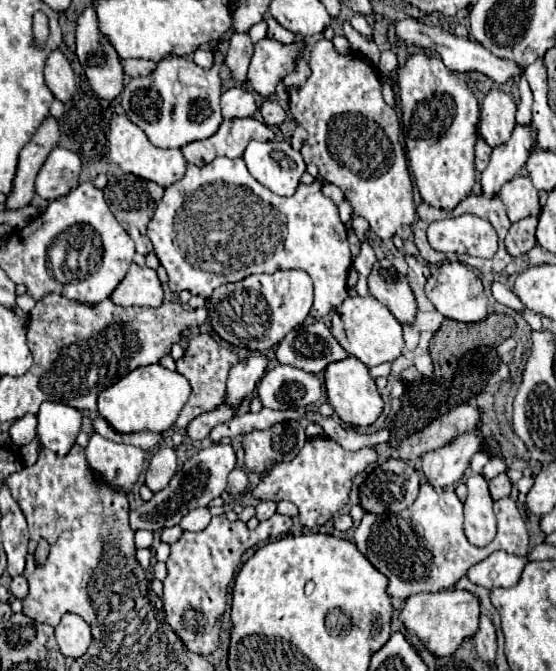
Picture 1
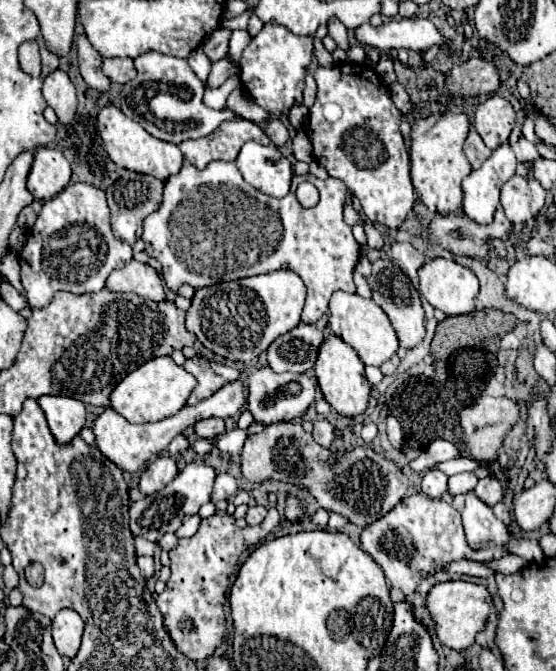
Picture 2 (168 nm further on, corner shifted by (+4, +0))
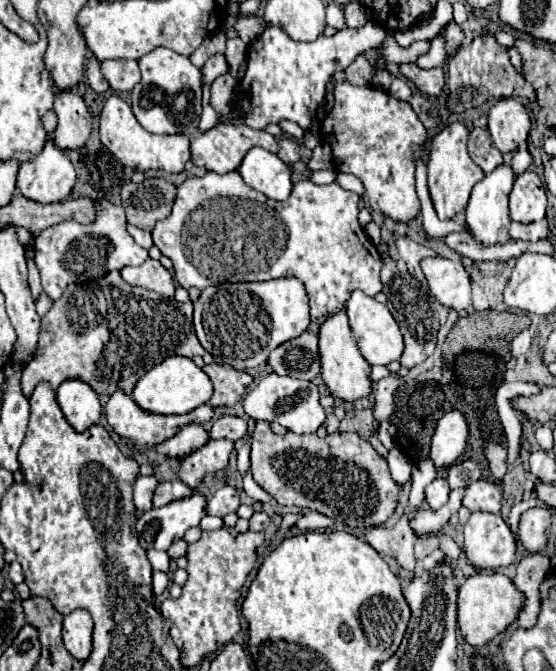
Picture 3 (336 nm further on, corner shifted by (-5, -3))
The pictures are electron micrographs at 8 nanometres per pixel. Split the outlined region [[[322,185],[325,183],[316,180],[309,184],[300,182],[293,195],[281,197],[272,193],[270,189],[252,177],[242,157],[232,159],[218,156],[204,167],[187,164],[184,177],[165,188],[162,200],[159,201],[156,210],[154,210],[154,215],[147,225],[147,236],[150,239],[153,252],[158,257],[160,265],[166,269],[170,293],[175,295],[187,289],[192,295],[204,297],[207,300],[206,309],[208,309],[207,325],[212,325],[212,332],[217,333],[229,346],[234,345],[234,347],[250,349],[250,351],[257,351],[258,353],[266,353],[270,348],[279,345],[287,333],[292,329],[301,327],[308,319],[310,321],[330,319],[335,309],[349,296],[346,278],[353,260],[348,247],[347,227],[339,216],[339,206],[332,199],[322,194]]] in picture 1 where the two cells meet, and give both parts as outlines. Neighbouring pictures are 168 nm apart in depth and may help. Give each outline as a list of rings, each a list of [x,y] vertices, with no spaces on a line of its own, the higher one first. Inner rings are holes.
[[[218,156],[214,161],[208,163],[208,165],[204,165],[204,167],[187,164],[184,177],[170,185],[170,187],[165,188],[162,200],[159,201],[156,210],[154,210],[154,215],[147,225],[147,236],[150,239],[153,252],[156,257],[158,257],[160,265],[164,266],[164,269],[166,269],[168,275],[167,285],[169,289],[171,289],[170,293],[175,295],[187,289],[192,295],[200,295],[200,297],[204,297],[204,299],[207,300],[214,290],[225,283],[242,281],[242,279],[255,274],[272,274],[280,270],[300,269],[308,273],[308,276],[310,276],[313,281],[313,305],[309,312],[310,321],[330,319],[335,309],[349,296],[346,278],[348,277],[348,271],[351,269],[350,267],[352,266],[353,260],[350,256],[351,251],[348,247],[347,227],[339,216],[339,206],[336,205],[332,199],[322,194],[322,185],[325,185],[325,183],[316,180],[309,184],[300,182],[293,195],[290,197],[281,197],[280,195],[276,195],[276,193],[272,193],[270,189],[267,189],[252,177],[242,157],[232,159]]]
[[[300,269],[280,270],[276,273],[255,274],[218,287],[207,299],[207,325],[212,325],[212,332],[217,333],[222,340],[234,347],[250,349],[258,353],[266,353],[270,348],[279,345],[280,341],[297,327],[301,327],[309,319],[310,308],[313,305],[313,281],[308,273]]]

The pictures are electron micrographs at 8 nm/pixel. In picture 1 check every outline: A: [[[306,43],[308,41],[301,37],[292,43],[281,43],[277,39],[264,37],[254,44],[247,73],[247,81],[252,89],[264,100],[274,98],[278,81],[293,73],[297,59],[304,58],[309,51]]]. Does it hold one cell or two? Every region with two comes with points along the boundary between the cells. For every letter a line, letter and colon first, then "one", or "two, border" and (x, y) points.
A: one

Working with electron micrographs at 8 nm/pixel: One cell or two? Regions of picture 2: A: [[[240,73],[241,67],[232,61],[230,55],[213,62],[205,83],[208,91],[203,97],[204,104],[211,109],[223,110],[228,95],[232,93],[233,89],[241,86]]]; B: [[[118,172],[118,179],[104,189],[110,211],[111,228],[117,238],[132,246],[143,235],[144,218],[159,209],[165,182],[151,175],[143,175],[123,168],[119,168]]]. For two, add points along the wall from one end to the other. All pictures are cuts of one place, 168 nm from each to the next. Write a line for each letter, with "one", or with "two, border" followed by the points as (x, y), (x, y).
A: two, border (238, 76), (231, 76), (219, 86), (208, 89)
B: one

